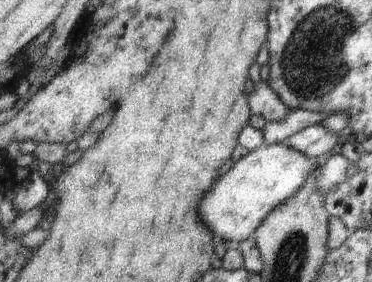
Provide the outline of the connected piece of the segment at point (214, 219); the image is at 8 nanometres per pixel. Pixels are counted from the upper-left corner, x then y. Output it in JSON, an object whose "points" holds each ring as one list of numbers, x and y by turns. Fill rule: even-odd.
{"points":[[285,143,264,145,237,161,235,168,219,180,219,186,211,190,211,196,203,202,205,222,215,237,231,246,252,239,280,205,286,204,303,190,310,175,316,172,317,163]]}

